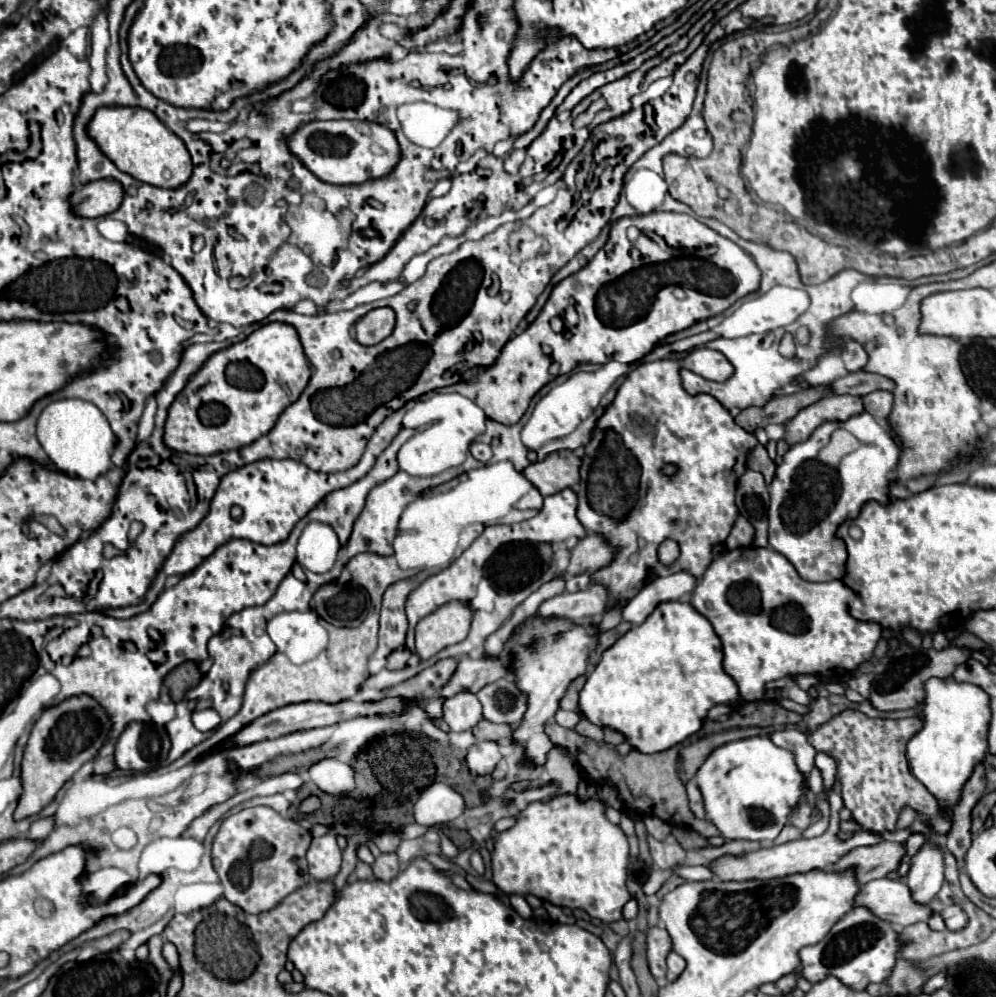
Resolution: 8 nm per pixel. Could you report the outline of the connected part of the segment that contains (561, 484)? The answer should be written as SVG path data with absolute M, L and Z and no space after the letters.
M554 451L544 461L536 461L522 471L526 479L546 497L566 487L574 487L580 479L580 459L572 451Z

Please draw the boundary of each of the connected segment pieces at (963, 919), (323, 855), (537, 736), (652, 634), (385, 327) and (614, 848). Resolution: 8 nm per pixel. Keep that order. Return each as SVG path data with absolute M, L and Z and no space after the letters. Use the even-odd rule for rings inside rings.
M958 905L944 907L940 915L942 915L948 931L960 931L960 929L964 929L966 923L968 923L968 915L966 915Z
M328 833L328 835L312 839L306 859L308 859L310 875L316 881L334 879L336 873L340 871L340 863L342 863L342 851L336 843L336 837Z
M530 617L506 645L506 651L512 651L514 655L512 671L516 673L516 685L528 695L528 711L522 725L514 729L514 741L524 745L526 755L534 765L544 765L546 753L554 747L544 733L544 723L558 711L558 703L570 681L582 675L588 667L586 659L598 641L598 637L590 633L590 627L594 625L574 621L542 621L538 617Z
M688 601L660 603L652 615L638 627L632 627L612 647L602 653L600 663L580 691L580 711L596 725L612 727L624 733L626 741L642 753L666 751L702 727L710 707L718 703L736 703L738 685L722 669L722 641L714 633L710 621L700 615ZM684 627L684 671L676 655L678 629Z
M390 307L372 309L356 321L356 341L362 345L376 345L386 339L394 329L394 311Z
M556 795L550 801L534 801L520 815L514 827L498 833L492 851L492 881L500 891L512 895L536 895L558 907L580 907L594 919L622 919L622 907L632 899L626 882L629 878L629 844L624 831L610 823L606 805L592 797L582 801L578 795Z

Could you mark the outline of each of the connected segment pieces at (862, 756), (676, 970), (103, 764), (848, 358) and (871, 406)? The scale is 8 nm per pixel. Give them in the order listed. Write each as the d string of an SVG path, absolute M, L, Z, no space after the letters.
M844 711L830 723L824 723L810 735L810 743L828 755L832 755L838 761L838 777L842 781L842 799L844 805L852 811L852 817L868 831L884 833L896 829L896 819L902 807L912 807L916 813L922 813L930 817L930 825L936 833L946 835L950 831L950 811L942 813L938 801L926 791L926 787L910 773L908 761L906 761L906 743L908 739L920 729L922 721L918 717L910 719L868 719L860 711Z
M676 951L668 953L666 963L668 963L668 981L674 981L684 971L684 967L686 967L686 961Z
M98 755L98 757L94 759L94 773L108 775L108 773L112 773L114 769L116 769L116 763L114 763L114 757L112 757L112 755L106 755L106 757Z
M848 341L846 347L842 349L842 361L844 361L844 367L848 369L848 373L854 373L854 371L864 369L864 365L866 365L866 361L868 361L868 355L866 355L866 351L862 349L860 343Z
M872 391L862 399L864 409L878 421L884 423L892 411L892 393L890 391Z

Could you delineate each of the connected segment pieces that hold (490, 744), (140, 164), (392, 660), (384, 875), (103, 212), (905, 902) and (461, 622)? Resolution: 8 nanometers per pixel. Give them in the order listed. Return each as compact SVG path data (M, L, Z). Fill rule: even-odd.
M480 741L468 749L466 765L474 775L488 775L494 771L496 763L502 759L500 745L494 741Z
M100 107L88 125L88 133L120 171L142 183L176 189L192 175L192 159L184 141L160 123L152 111L142 107Z
M398 649L398 651L392 651L390 657L388 657L388 669L402 669L406 667L406 661L410 657L410 651L408 649Z
M382 853L382 855L374 861L372 869L374 869L374 877L380 879L380 881L390 881L390 879L394 879L394 877L400 873L400 865L398 865L396 853Z
M98 179L76 189L72 195L74 211L82 217L106 217L114 213L124 199L124 187L116 179Z
M888 877L862 885L856 905L866 905L876 917L890 921L896 927L928 921L940 909L936 899L930 903L916 903L902 879L892 881Z
M450 601L434 613L420 619L416 625L416 653L418 657L430 659L448 645L466 639L472 621L472 611L466 603Z

